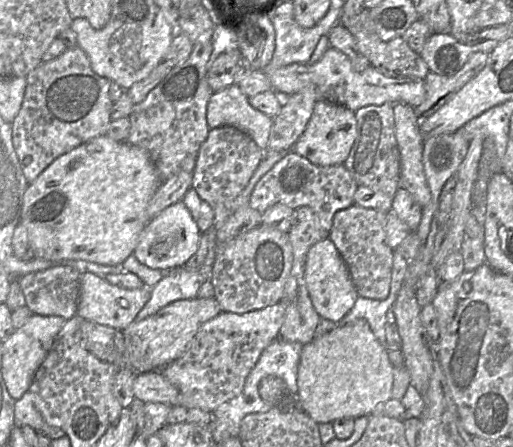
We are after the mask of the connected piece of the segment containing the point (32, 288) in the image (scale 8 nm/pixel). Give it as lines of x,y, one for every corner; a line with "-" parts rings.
57,265
42,271
24,275
16,281
25,296
26,306
43,316
60,316
68,320
77,314
81,273
68,265

